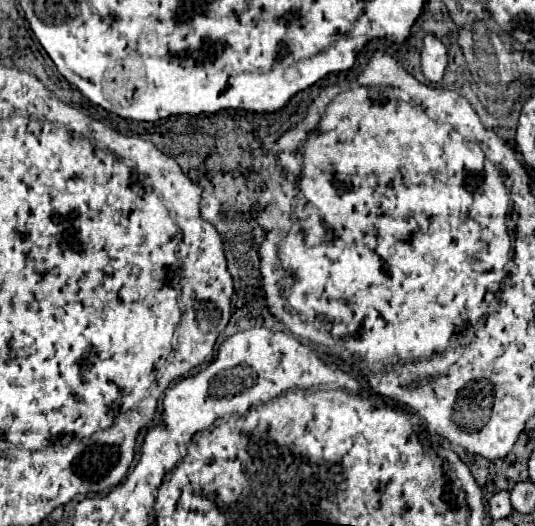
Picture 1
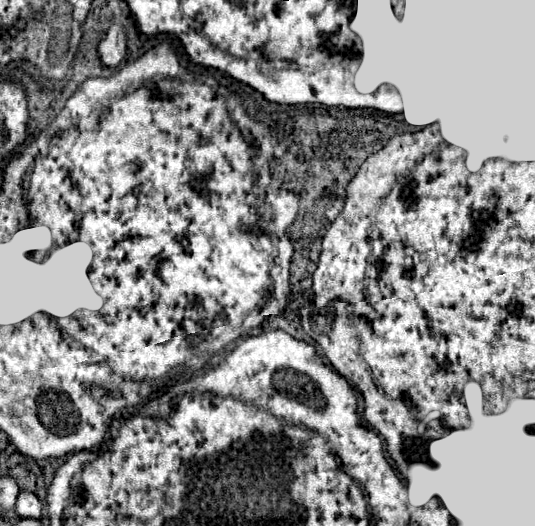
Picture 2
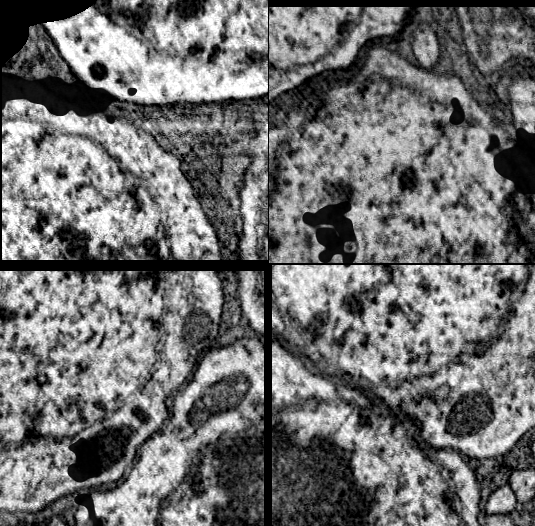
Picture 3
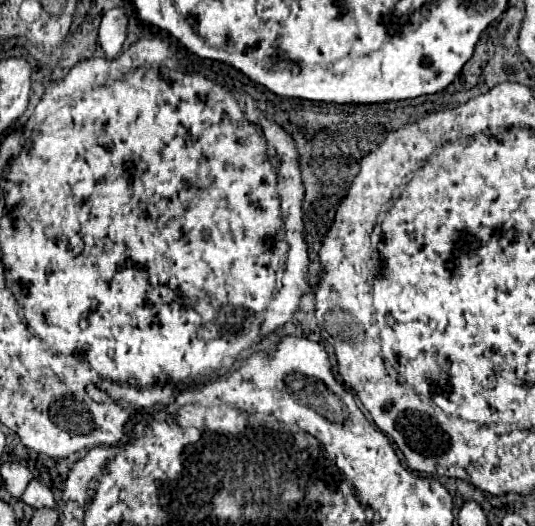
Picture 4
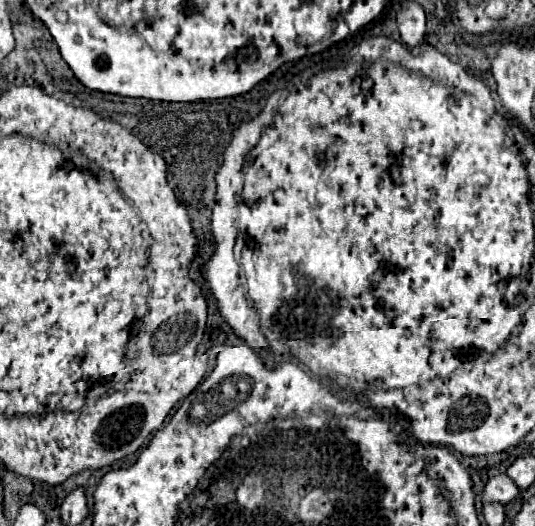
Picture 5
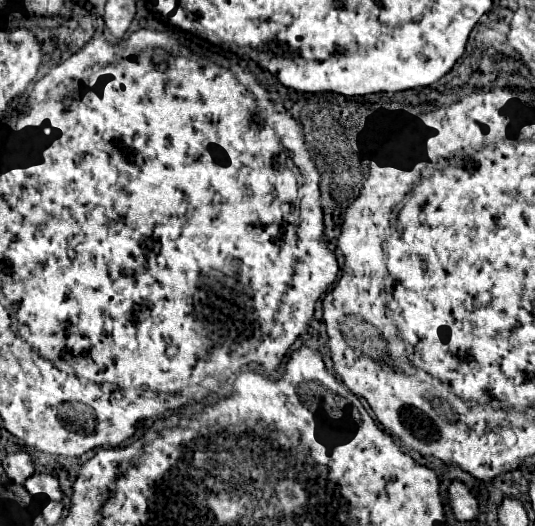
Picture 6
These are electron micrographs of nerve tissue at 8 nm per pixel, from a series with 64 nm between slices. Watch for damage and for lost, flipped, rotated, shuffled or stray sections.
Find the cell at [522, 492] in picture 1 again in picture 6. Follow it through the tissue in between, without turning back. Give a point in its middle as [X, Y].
[17, 467]

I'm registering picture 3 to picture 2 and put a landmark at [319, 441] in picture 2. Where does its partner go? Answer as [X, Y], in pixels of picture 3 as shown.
[203, 446]

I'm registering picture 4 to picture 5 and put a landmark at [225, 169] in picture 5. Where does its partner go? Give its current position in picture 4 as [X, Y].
[302, 167]

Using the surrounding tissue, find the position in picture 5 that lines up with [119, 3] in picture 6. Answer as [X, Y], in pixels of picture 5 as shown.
[408, 5]

